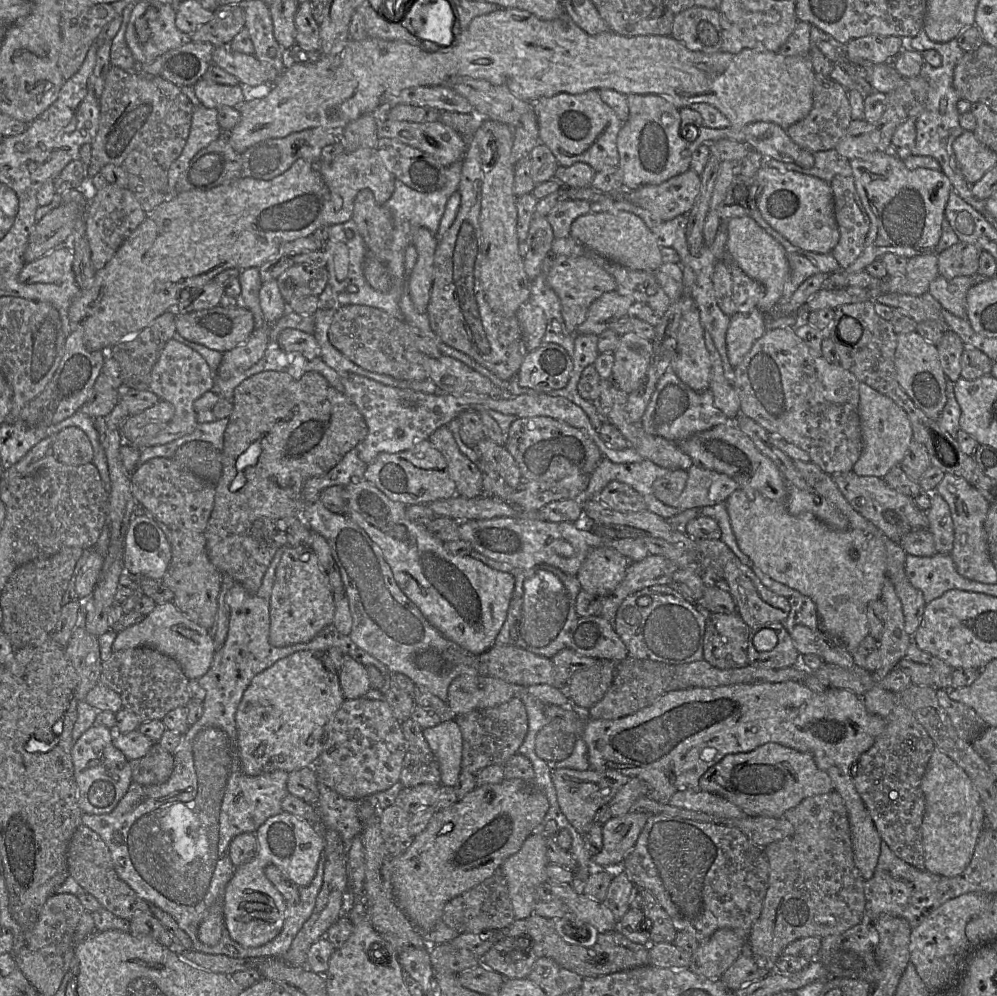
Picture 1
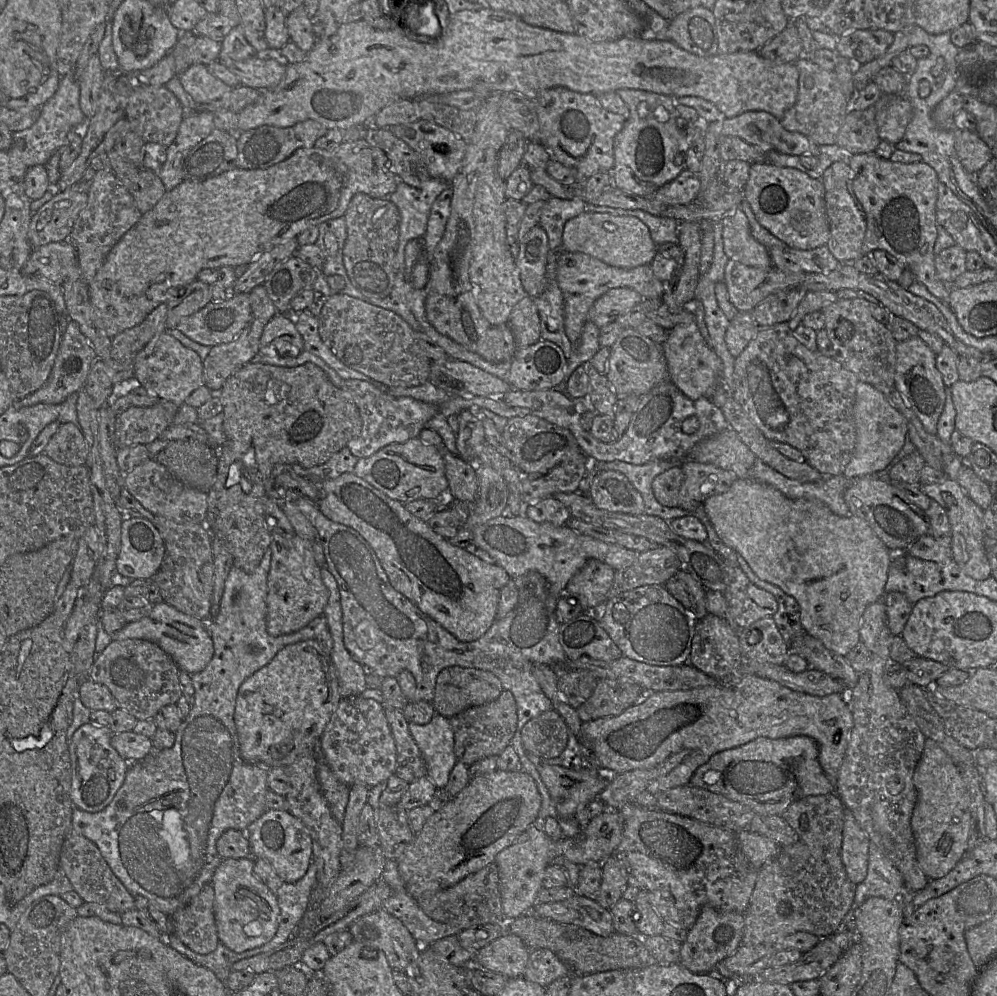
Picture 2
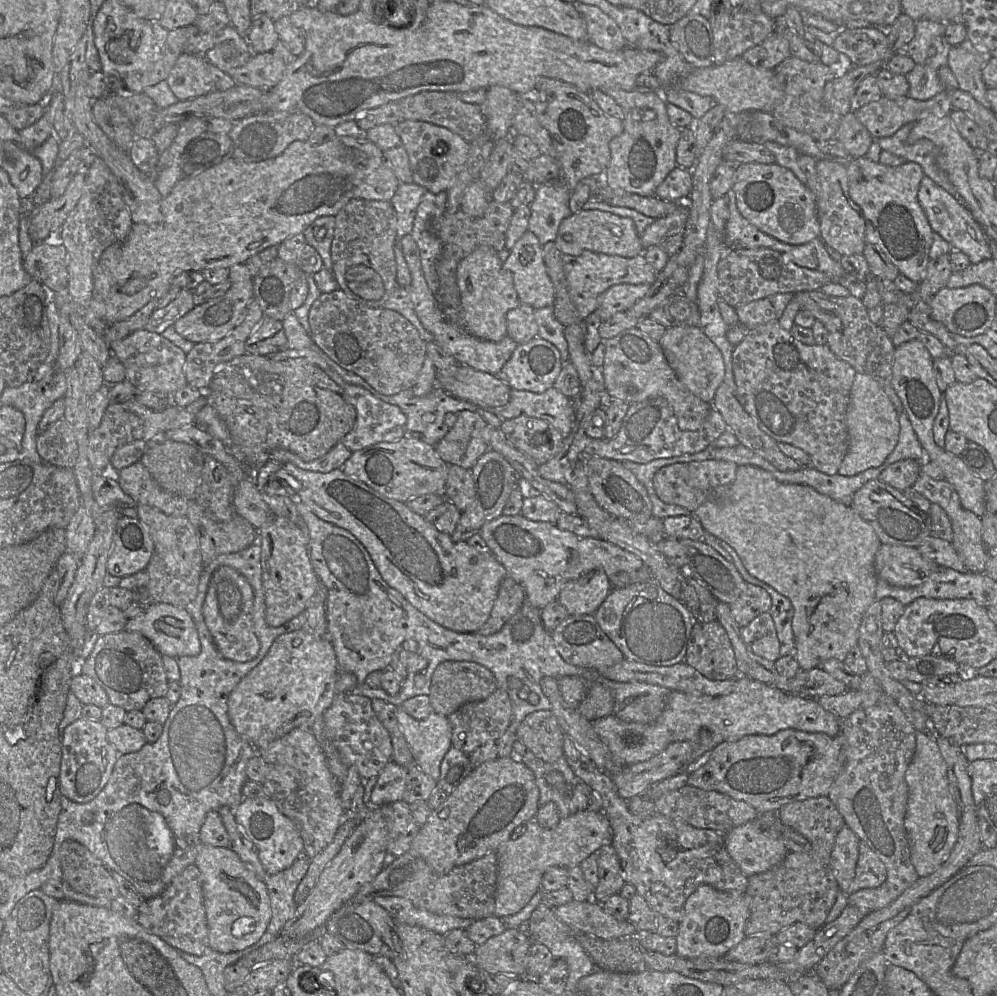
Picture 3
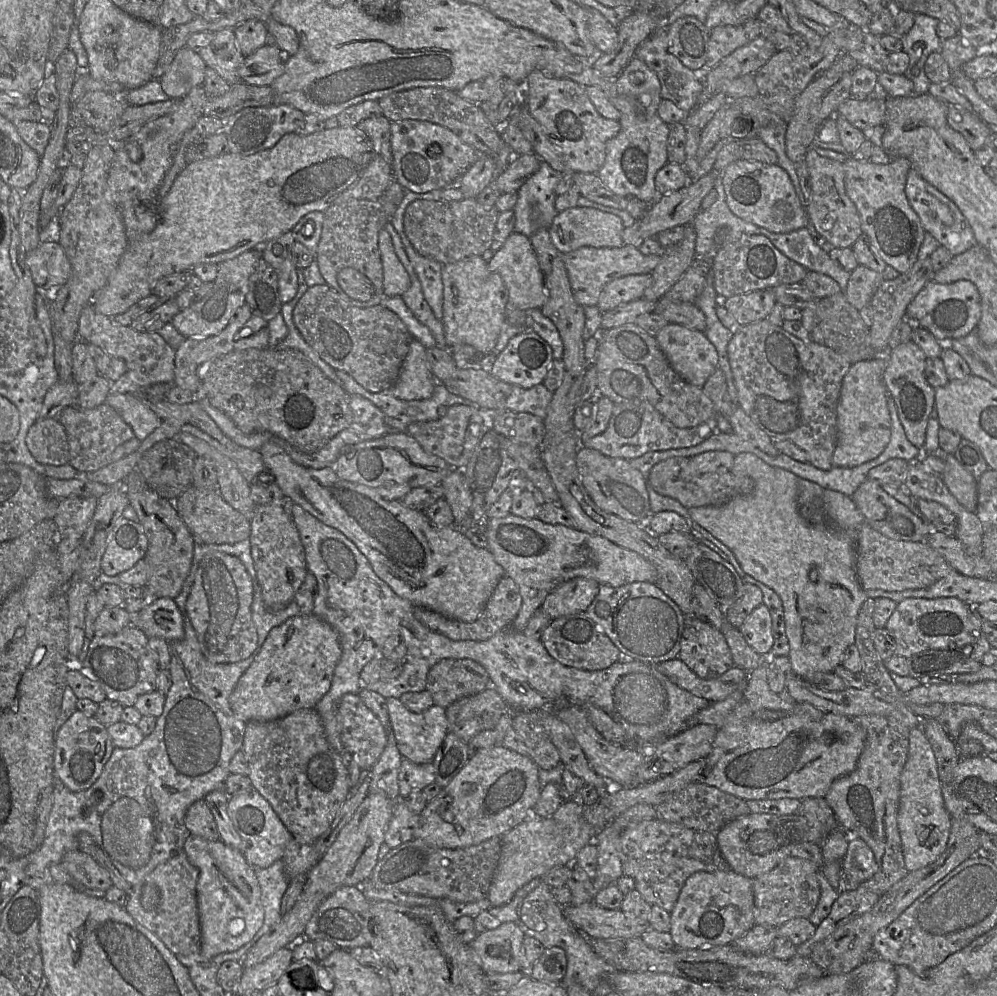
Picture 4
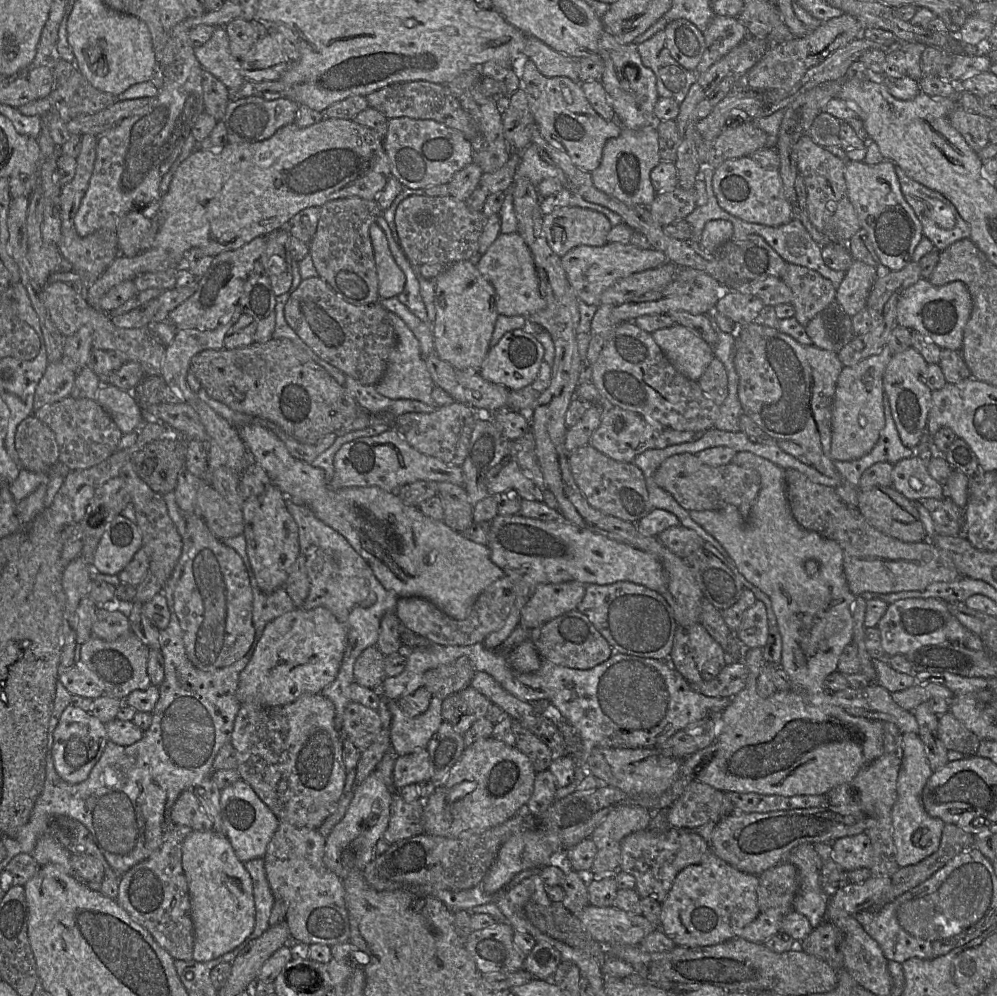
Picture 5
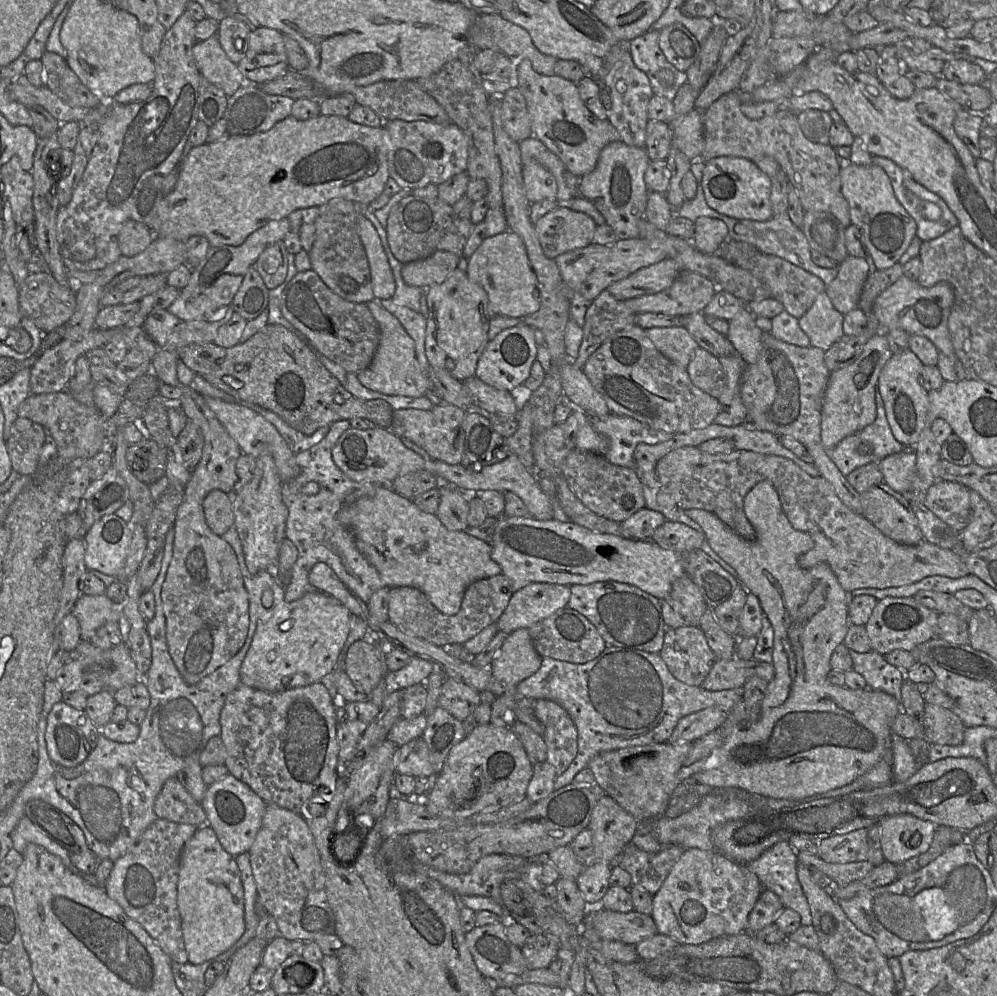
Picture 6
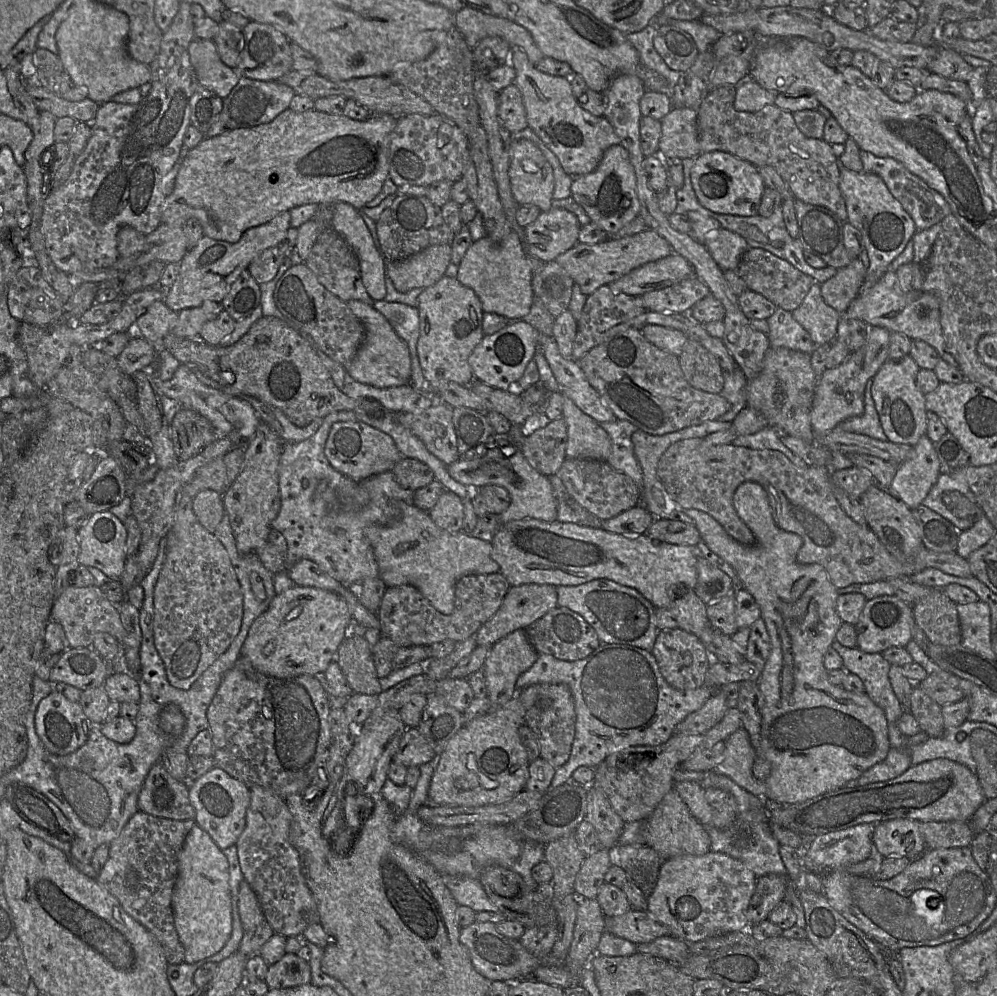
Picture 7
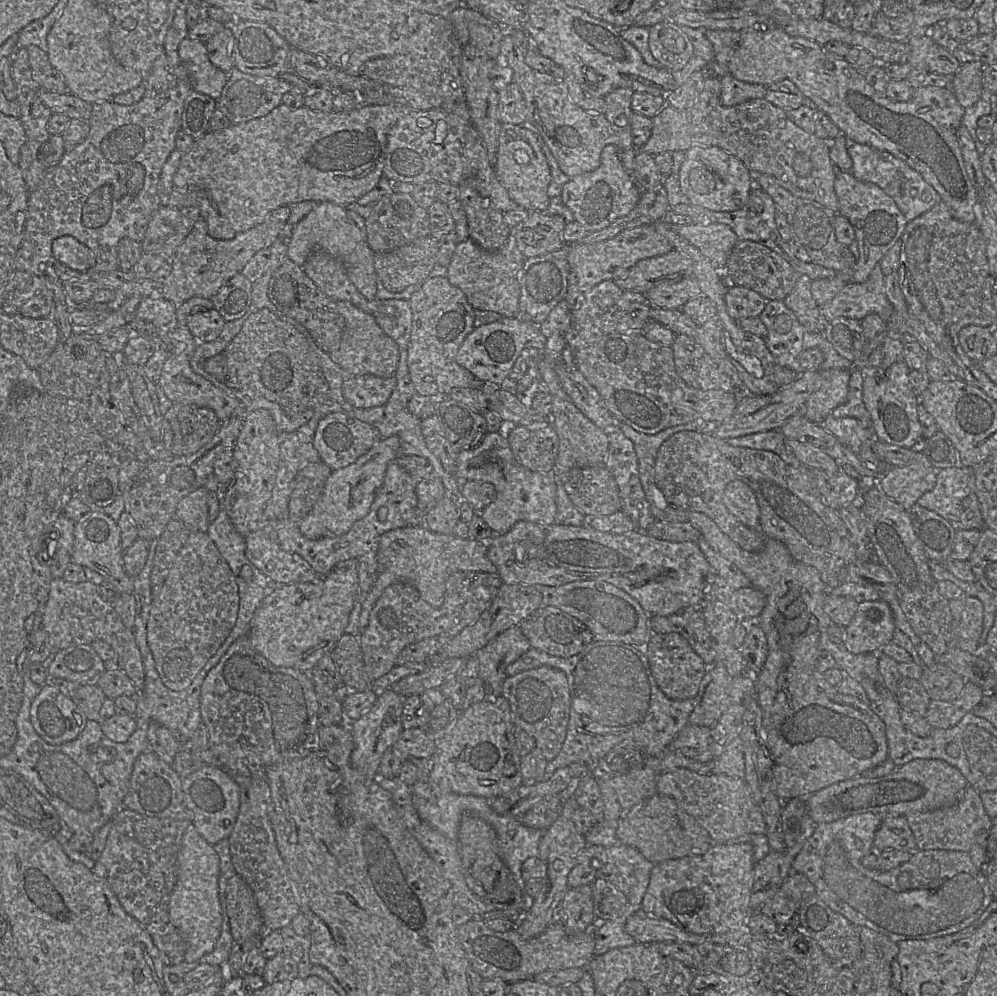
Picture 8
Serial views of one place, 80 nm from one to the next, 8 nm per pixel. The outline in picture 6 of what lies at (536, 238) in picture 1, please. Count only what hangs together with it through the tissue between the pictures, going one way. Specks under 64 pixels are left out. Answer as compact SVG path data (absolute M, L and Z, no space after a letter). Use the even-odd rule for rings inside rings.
M513 231L486 237L477 250L467 259L465 273L479 284L488 295L490 316L523 318L540 308L537 280L529 263L523 240Z

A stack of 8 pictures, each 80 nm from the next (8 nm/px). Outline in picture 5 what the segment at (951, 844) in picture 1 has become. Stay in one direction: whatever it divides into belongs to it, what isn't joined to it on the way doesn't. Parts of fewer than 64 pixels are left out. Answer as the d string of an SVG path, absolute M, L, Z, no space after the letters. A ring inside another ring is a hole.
M904 733L902 738L903 757L897 777L897 800L893 806L892 829L899 867L917 864L933 854L939 847L945 822L930 816L922 803L923 789L933 771L925 754L924 744L916 733Z

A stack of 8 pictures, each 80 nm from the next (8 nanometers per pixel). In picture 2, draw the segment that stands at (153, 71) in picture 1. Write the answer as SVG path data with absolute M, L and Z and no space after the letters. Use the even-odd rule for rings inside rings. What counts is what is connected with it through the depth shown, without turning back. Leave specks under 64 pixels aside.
M196 37L191 38L185 46L175 46L173 53L175 56L176 76L183 73L191 65L208 65L219 59L221 44L211 38Z

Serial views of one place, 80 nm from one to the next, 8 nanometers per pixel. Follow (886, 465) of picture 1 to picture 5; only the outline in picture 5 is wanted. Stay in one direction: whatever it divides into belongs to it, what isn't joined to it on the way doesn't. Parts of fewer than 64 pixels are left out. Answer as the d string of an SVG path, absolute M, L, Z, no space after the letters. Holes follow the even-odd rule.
M884 348L878 354L842 369L832 405L830 458L833 462L860 459L877 443L885 426L883 374L891 356L891 351Z

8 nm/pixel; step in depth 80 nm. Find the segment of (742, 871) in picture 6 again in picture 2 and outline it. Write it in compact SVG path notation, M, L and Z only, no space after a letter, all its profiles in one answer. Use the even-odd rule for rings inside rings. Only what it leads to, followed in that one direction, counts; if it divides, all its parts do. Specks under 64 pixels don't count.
M704 906L681 945L679 963L693 973L710 974L719 962L733 954L742 944L744 924L744 915L741 913Z

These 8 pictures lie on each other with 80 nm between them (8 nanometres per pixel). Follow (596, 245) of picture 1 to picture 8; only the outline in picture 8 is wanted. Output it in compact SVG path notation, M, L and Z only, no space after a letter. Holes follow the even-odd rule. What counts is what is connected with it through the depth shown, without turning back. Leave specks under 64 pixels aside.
M531 212L529 217L511 228L519 251L526 257L536 257L561 248L566 221L561 216Z

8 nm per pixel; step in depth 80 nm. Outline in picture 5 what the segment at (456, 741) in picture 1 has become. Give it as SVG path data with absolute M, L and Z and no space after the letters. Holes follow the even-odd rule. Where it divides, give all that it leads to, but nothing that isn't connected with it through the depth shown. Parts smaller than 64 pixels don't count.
M432 696L427 711L417 717L410 717L405 714L396 700L388 699L387 705L392 717L390 742L391 748L395 753L399 756L403 756L427 748L429 740L437 732L443 722L442 700Z

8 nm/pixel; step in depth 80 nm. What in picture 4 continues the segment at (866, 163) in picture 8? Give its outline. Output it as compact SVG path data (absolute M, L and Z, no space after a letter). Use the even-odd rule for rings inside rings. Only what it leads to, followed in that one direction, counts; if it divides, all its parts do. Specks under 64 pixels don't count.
M914 169L908 173L905 194L911 207L919 216L925 231L953 256L978 246L973 229L958 206L937 188L926 182Z

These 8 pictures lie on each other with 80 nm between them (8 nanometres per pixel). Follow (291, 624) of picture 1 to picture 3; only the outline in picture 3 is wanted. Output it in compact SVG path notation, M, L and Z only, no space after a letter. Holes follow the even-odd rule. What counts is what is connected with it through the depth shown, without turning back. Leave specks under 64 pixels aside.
M274 515L257 530L257 542L261 550L266 622L272 627L282 626L304 612L321 584L311 564L308 541L307 527L298 527L284 516Z

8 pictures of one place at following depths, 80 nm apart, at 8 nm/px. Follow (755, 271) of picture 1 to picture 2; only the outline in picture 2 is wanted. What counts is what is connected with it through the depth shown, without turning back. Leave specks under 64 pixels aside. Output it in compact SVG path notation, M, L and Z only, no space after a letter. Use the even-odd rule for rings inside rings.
M742 209L729 211L721 220L721 224L724 252L729 260L756 268L769 268L772 266L771 256L767 248L753 237L748 218Z

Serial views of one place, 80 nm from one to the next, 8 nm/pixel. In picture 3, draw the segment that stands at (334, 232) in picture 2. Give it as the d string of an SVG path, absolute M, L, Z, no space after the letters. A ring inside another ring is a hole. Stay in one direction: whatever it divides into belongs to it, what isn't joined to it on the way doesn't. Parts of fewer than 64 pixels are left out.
M323 216L317 218L302 234L306 242L317 250L321 256L324 268L331 271L331 244L335 231L335 217Z

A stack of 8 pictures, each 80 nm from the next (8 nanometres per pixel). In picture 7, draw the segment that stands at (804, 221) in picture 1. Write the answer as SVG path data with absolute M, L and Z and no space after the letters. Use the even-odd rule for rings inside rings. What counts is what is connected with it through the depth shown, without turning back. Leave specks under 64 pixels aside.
M723 151L702 152L695 158L690 178L699 202L708 210L729 215L758 215L766 186L754 164Z

